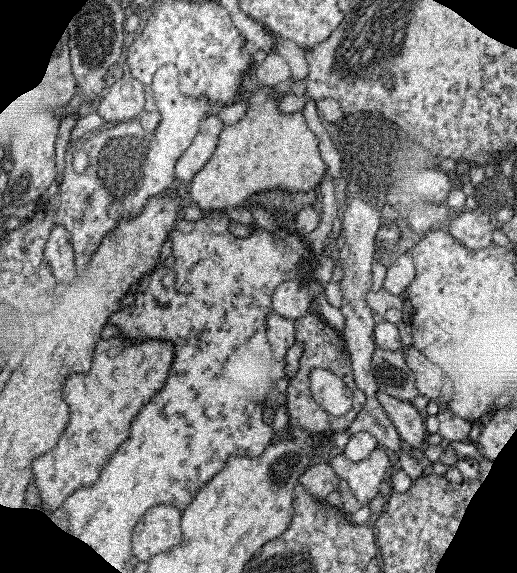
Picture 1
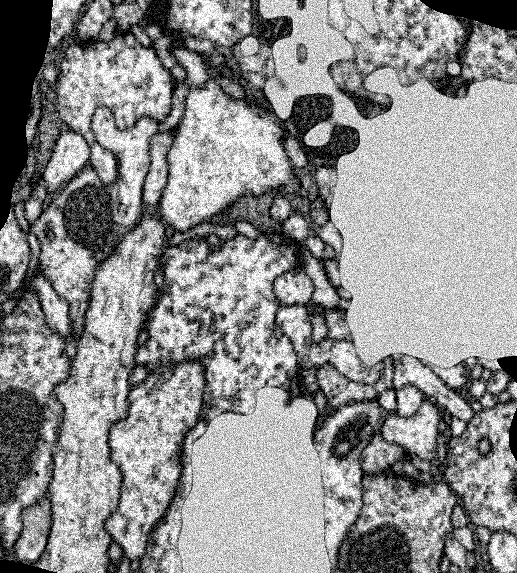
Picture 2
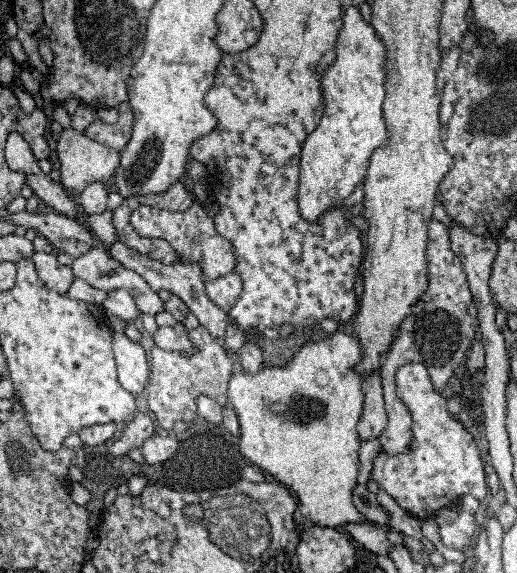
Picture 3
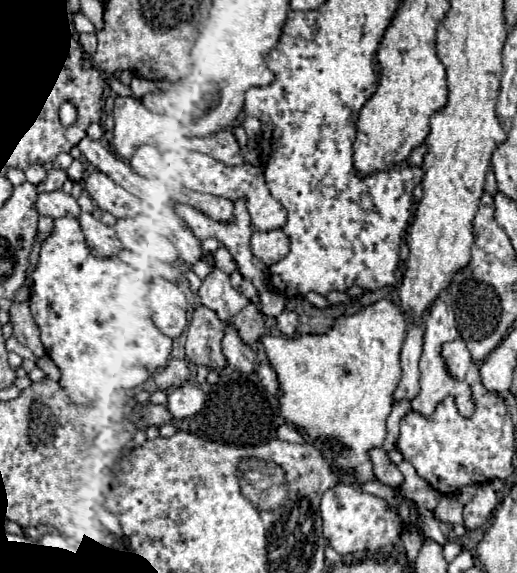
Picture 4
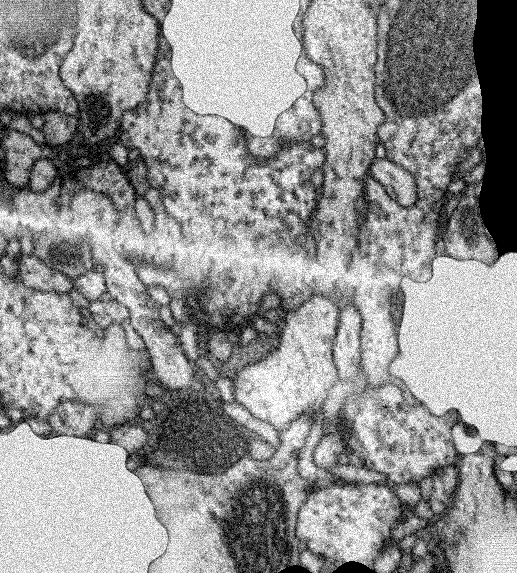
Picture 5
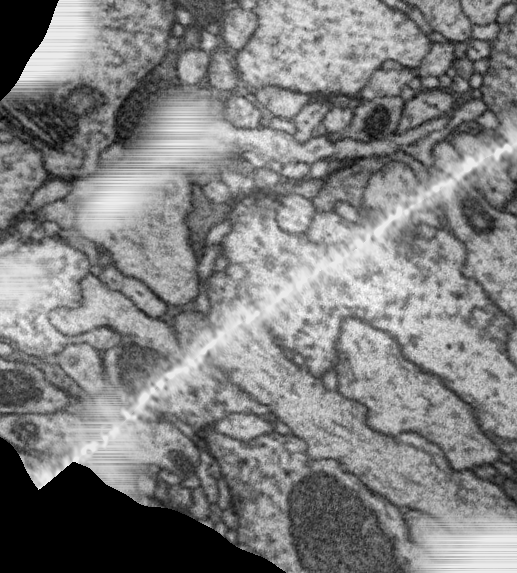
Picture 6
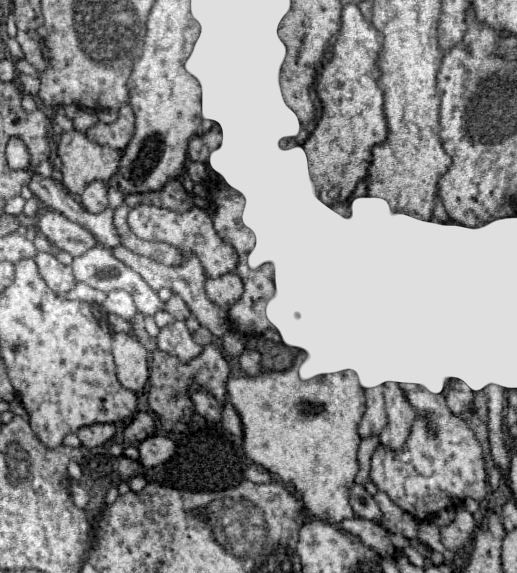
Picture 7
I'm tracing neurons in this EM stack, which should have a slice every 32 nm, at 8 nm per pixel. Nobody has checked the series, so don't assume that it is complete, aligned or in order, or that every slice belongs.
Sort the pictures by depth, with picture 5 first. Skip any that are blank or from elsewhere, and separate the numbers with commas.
5, 1, 6, 2, 4, 7, 3

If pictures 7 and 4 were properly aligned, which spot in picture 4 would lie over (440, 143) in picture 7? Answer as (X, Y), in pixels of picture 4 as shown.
(498, 119)

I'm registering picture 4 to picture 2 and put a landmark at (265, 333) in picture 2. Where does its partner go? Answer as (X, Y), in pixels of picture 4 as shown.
(296, 199)

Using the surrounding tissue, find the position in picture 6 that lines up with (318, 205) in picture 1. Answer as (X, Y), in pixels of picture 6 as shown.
(203, 179)

